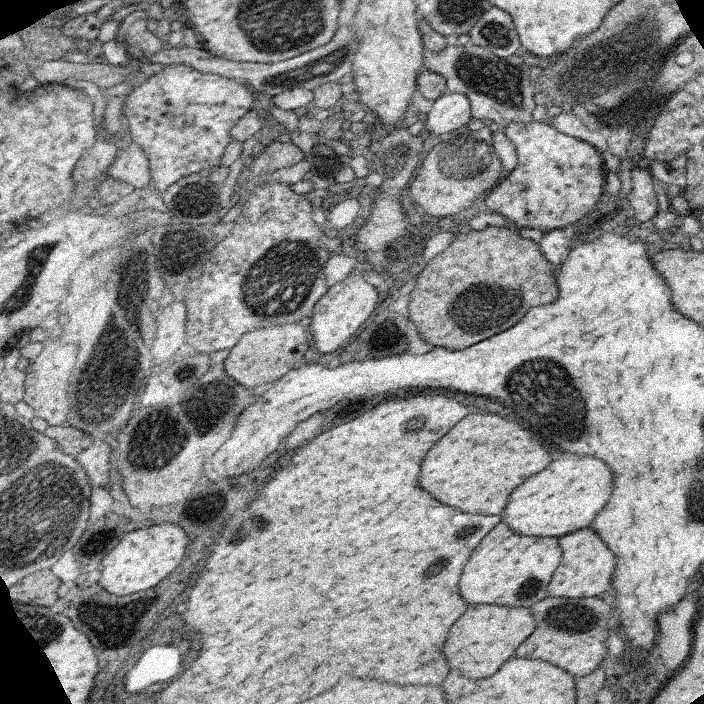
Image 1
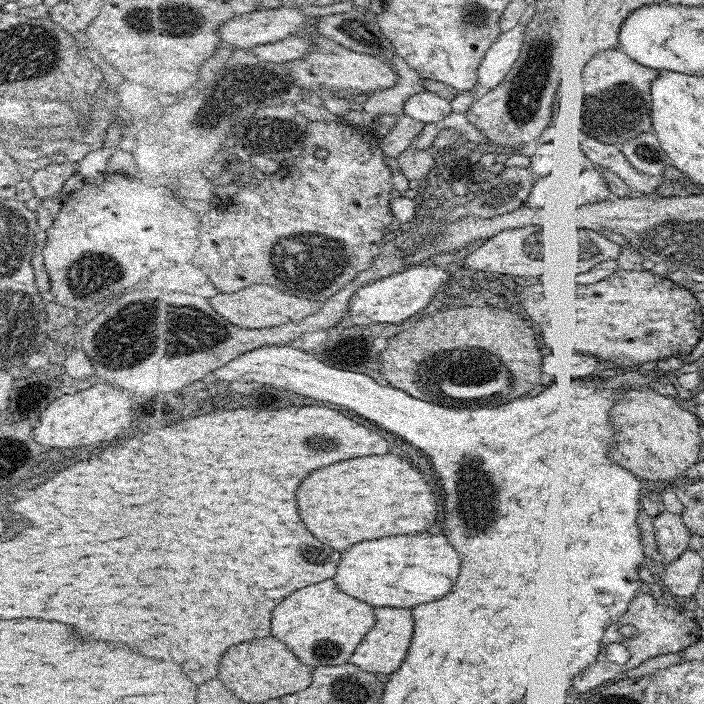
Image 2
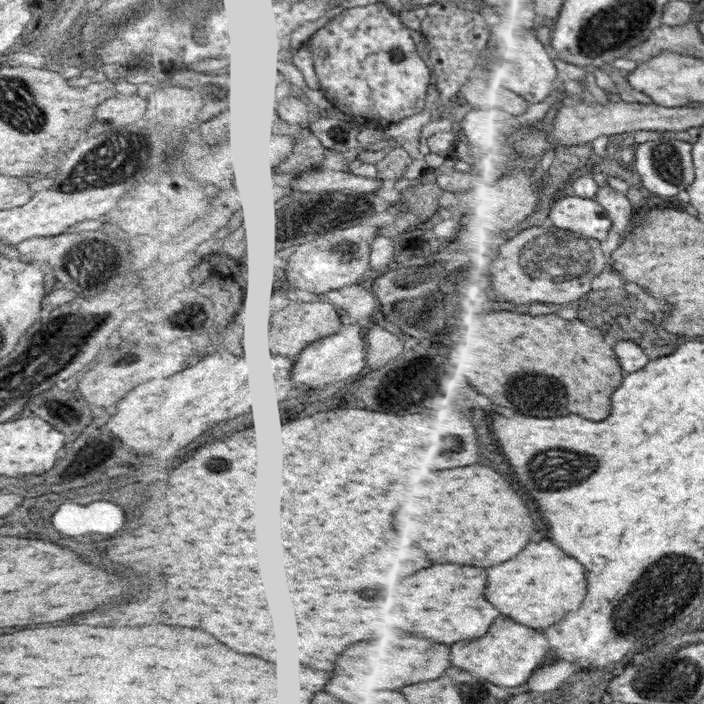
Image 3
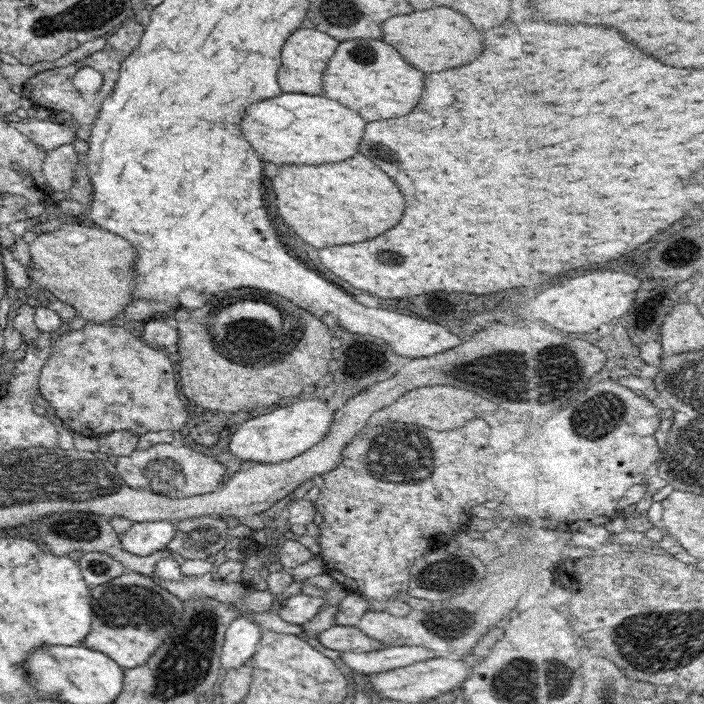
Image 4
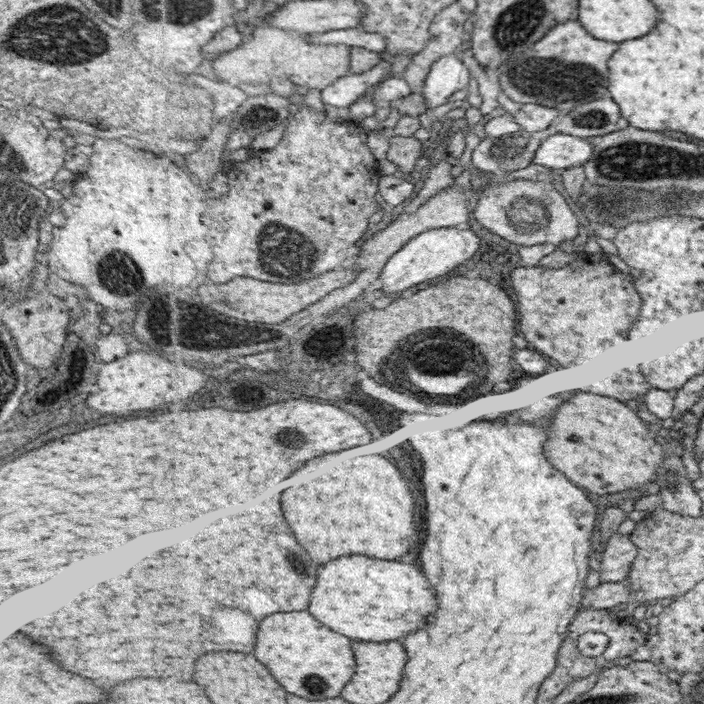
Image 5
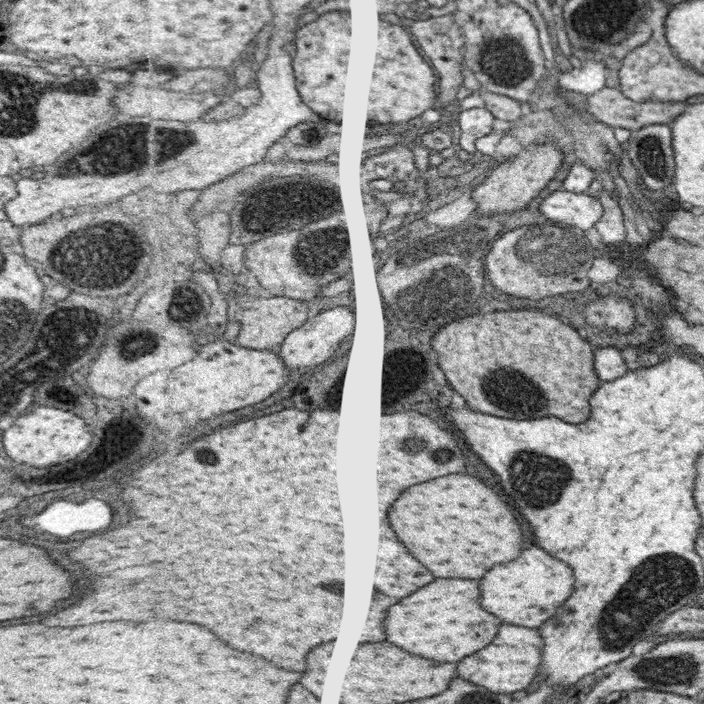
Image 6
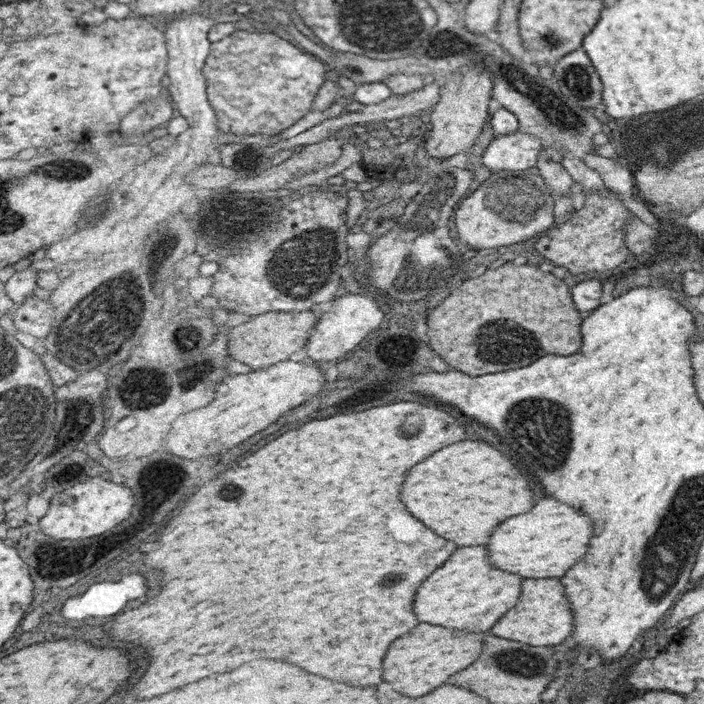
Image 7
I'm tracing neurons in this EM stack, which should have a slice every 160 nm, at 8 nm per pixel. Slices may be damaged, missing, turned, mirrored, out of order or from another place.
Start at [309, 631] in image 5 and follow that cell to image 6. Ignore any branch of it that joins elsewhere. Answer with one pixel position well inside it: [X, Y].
[449, 621]

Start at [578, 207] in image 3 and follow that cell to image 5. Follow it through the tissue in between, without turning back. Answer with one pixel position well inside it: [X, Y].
[559, 151]

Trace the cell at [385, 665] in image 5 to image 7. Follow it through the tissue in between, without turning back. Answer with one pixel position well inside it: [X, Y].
[545, 616]

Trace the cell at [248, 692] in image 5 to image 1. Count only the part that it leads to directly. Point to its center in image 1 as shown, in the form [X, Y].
[484, 640]

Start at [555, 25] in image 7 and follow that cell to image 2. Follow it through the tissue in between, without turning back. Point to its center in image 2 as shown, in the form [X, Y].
[614, 102]

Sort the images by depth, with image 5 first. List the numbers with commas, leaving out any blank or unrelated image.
5, 4, 2, 1, 7, 6, 3

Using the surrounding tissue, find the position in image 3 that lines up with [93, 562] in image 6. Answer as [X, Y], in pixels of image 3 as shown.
[86, 565]

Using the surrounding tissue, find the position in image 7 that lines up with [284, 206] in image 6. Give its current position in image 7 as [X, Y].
[252, 228]

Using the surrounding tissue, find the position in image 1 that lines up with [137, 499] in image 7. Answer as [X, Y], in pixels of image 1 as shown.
[182, 548]

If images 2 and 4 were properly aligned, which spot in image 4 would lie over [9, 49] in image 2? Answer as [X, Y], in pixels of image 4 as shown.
[680, 644]

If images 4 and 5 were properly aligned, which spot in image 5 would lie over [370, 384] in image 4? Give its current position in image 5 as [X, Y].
[330, 322]

